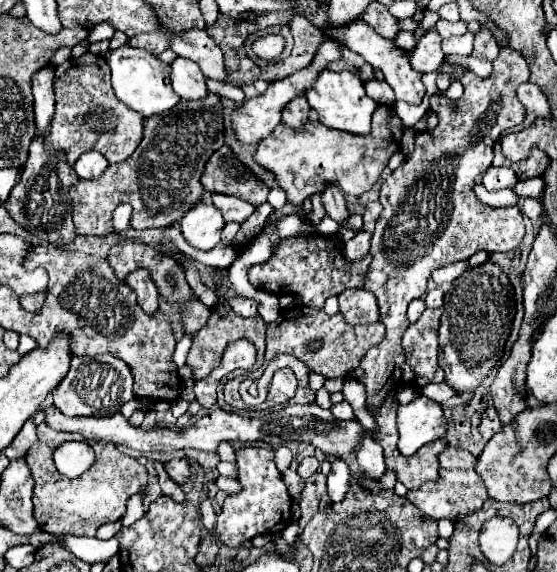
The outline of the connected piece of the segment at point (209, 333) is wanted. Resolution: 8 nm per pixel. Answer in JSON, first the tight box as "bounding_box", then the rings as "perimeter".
{"bounding_box":[187,290,267,380],"perimeter":[[[219,290],[217,294],[219,294],[219,302],[217,302],[217,306],[211,308],[209,324],[193,336],[193,346],[191,346],[191,350],[189,350],[189,354],[187,354],[187,364],[193,368],[195,380],[201,380],[201,378],[205,378],[211,370],[215,370],[215,368],[219,366],[219,362],[221,362],[221,356],[223,356],[227,344],[229,344],[229,342],[235,342],[235,340],[239,340],[239,338],[245,338],[245,340],[249,340],[249,342],[255,344],[255,350],[257,350],[255,368],[259,368],[263,364],[267,324],[263,322],[261,316],[255,316],[255,318],[237,316],[237,314],[231,310],[231,306],[225,302],[223,290]]]}

